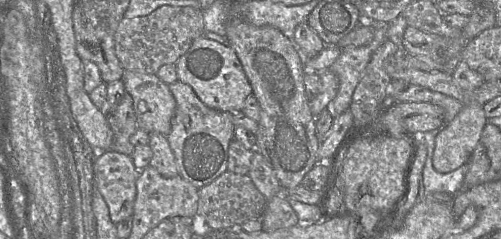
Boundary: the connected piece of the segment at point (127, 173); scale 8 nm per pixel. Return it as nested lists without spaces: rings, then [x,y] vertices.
[[[112,150],[96,153],[96,184],[108,205],[113,223],[132,217],[140,173],[131,156]]]

